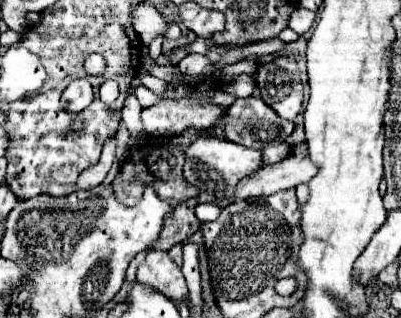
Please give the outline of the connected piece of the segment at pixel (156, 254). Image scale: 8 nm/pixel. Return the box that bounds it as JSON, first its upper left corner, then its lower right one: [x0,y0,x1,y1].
[136,249,188,301]

